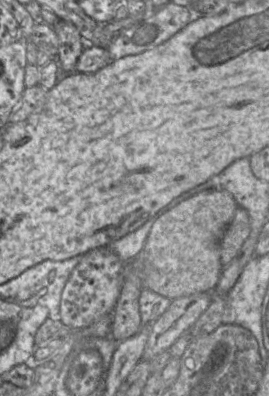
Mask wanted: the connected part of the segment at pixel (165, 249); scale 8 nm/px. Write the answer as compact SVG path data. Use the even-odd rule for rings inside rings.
M208 189L159 216L138 255L142 263L142 288L170 300L199 292L213 292L223 270L220 241L238 207L227 191Z

